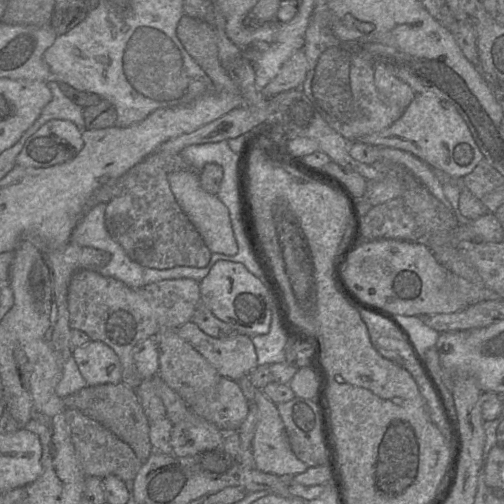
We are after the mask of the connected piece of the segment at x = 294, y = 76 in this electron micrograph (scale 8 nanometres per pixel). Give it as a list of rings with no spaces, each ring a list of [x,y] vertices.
[[[303,49],[296,51],[282,66],[279,73],[262,88],[265,97],[272,97],[284,91],[300,89],[305,81],[308,61]]]

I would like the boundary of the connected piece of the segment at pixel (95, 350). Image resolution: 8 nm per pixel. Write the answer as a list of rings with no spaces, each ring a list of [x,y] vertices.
[[[100,341],[72,349],[74,358],[87,386],[117,384],[122,382],[122,365],[116,353]]]

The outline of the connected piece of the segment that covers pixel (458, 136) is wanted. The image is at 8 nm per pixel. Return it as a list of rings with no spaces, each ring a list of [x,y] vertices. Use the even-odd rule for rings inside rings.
[[[416,94],[402,115],[389,127],[358,140],[372,146],[384,146],[409,152],[452,178],[463,178],[484,158],[469,128],[456,108],[432,94]]]

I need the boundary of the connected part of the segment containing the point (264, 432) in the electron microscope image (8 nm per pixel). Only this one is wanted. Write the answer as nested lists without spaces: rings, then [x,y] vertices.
[[[257,389],[253,403],[258,410],[258,423],[252,440],[255,469],[277,476],[284,474],[296,475],[305,472],[308,466],[293,453],[283,421],[277,410],[277,404],[268,399],[261,389]]]

